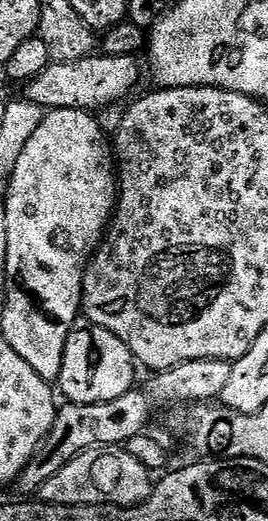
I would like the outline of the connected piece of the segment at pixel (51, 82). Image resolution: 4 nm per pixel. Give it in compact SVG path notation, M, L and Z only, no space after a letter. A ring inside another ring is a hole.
M103 54L85 56L80 62L50 63L43 72L25 81L25 99L44 110L80 110L91 114L113 109L137 86L144 68L133 55L112 57ZM102 108L102 109L101 109Z

